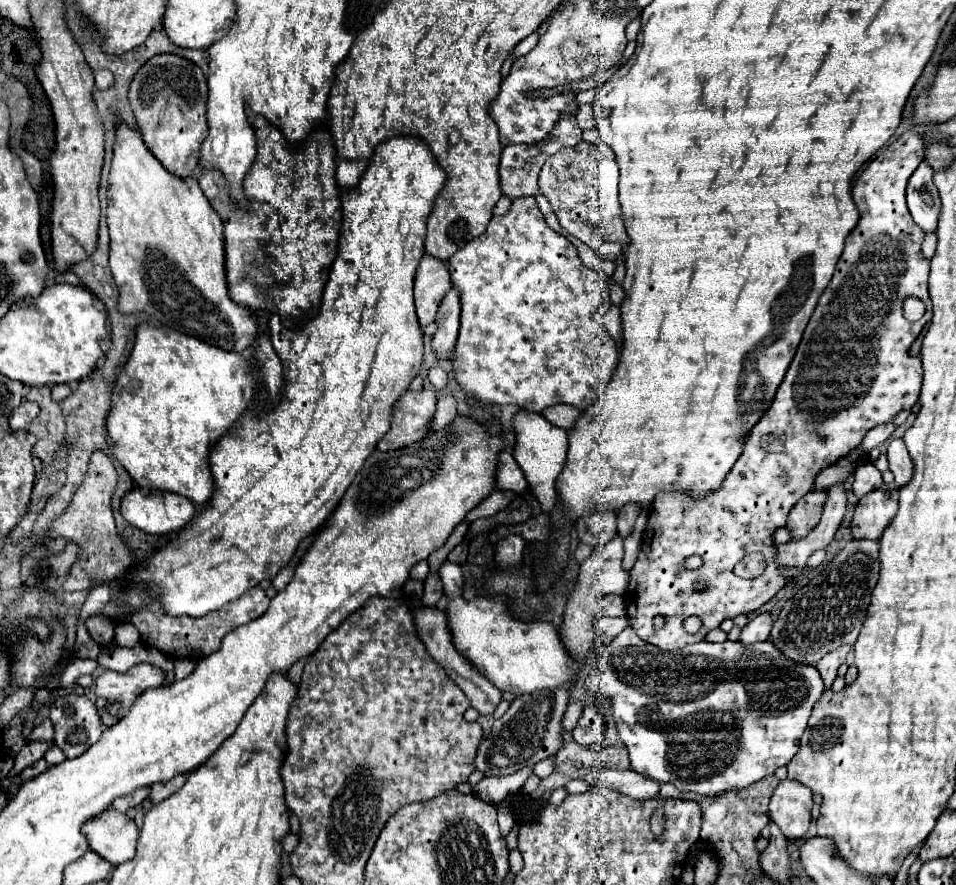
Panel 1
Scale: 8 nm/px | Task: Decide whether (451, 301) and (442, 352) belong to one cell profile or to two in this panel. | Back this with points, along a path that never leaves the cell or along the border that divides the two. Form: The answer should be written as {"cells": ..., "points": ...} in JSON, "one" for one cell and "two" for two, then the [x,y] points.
{"cells":"one","points":[[443,347]]}

